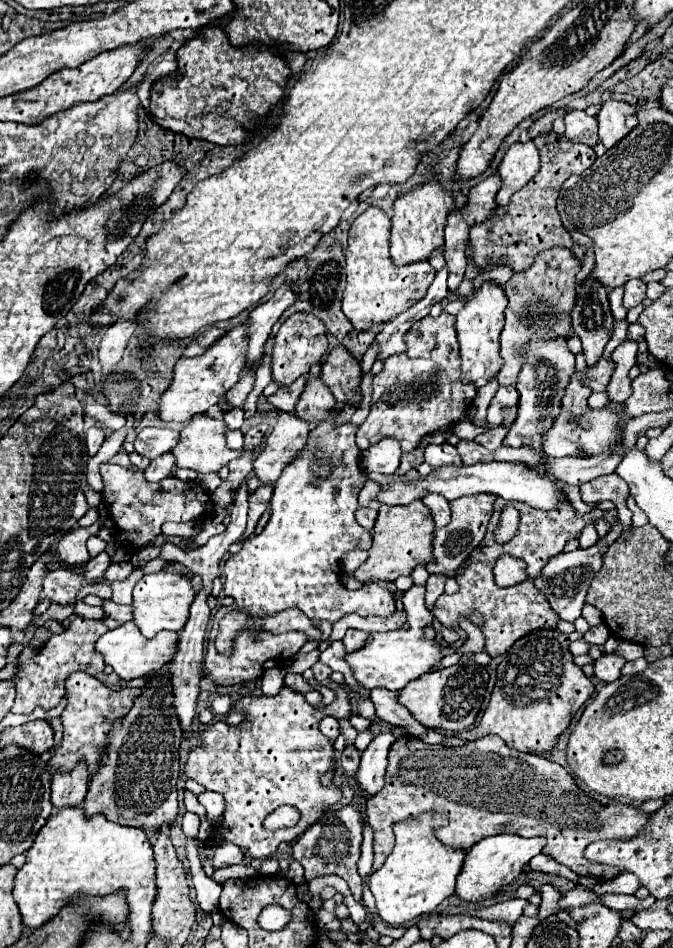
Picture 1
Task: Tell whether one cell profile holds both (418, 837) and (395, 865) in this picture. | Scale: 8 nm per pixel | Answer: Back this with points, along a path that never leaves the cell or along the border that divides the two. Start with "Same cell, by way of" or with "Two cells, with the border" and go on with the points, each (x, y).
Same cell, by way of (402, 864)

